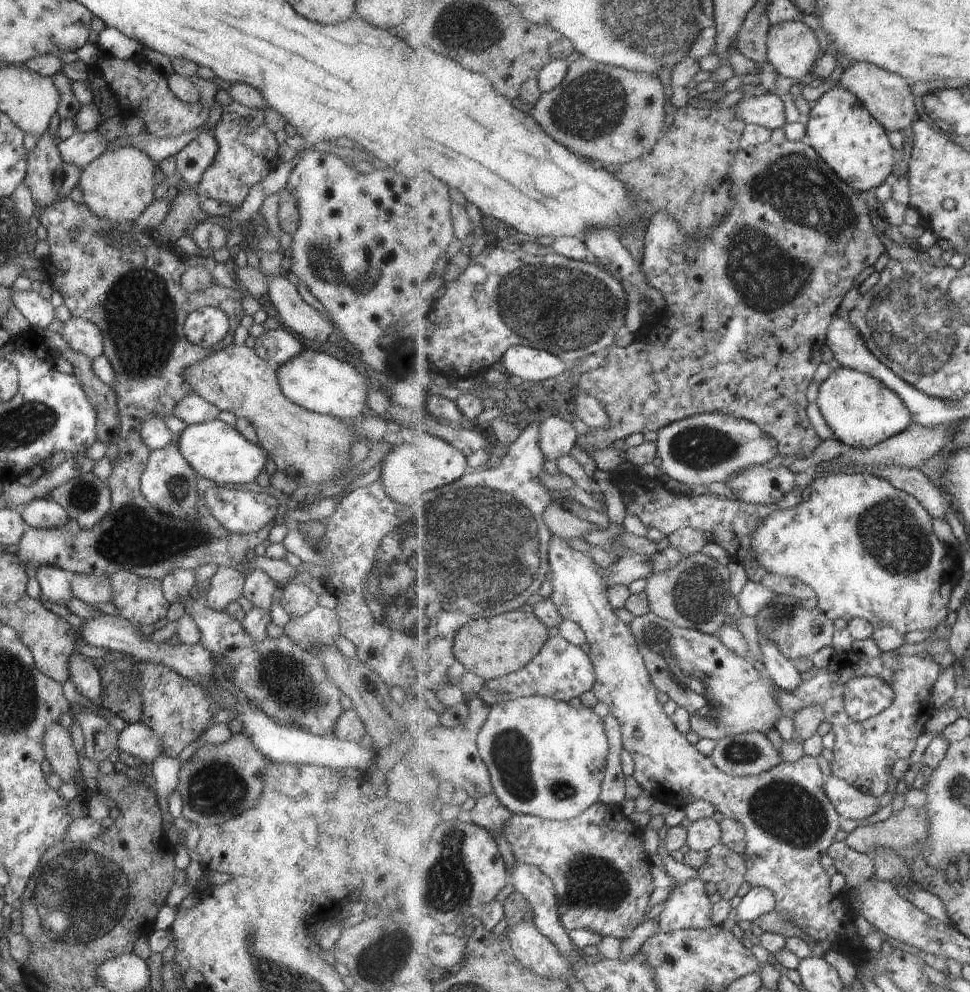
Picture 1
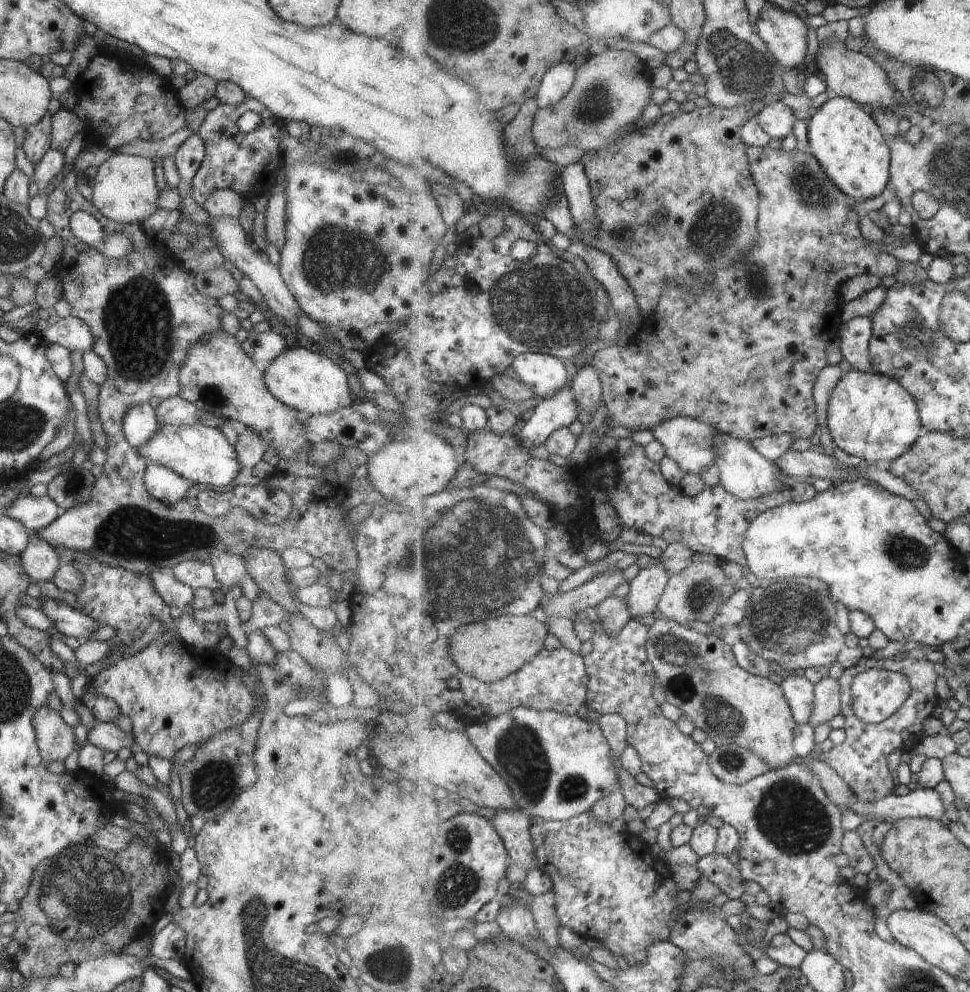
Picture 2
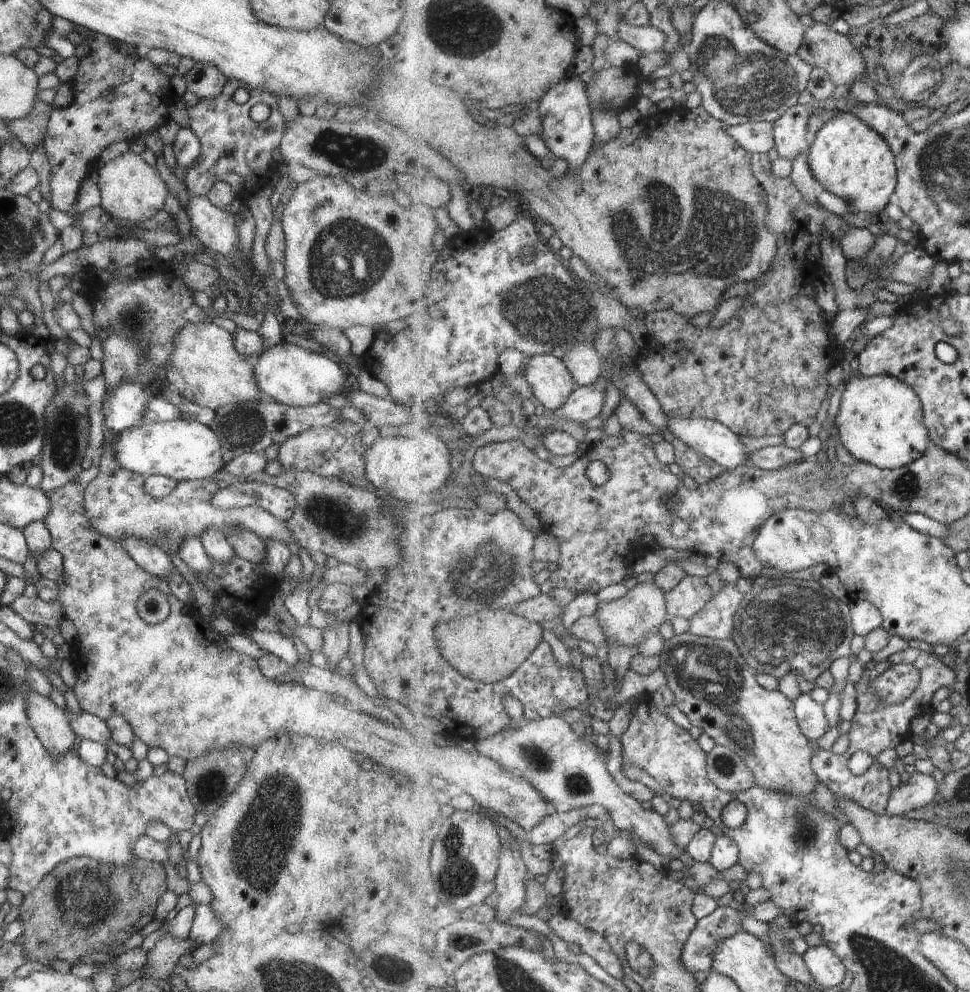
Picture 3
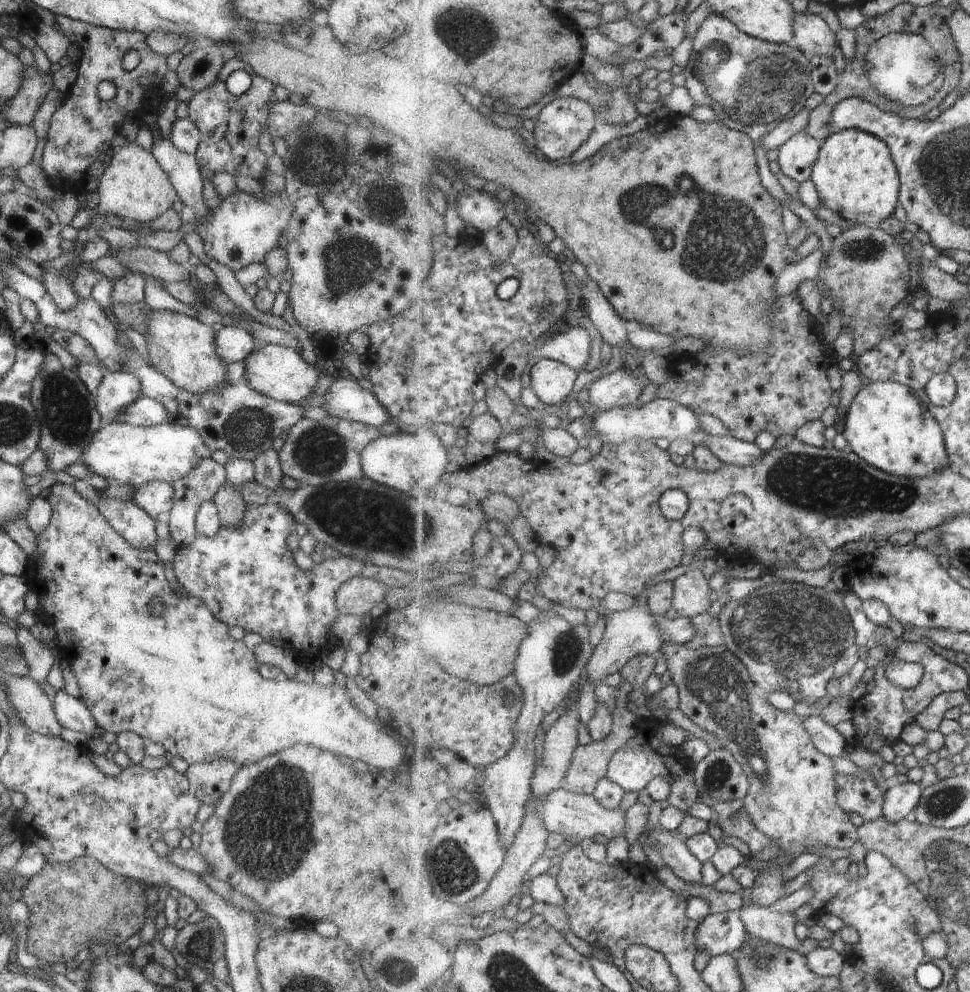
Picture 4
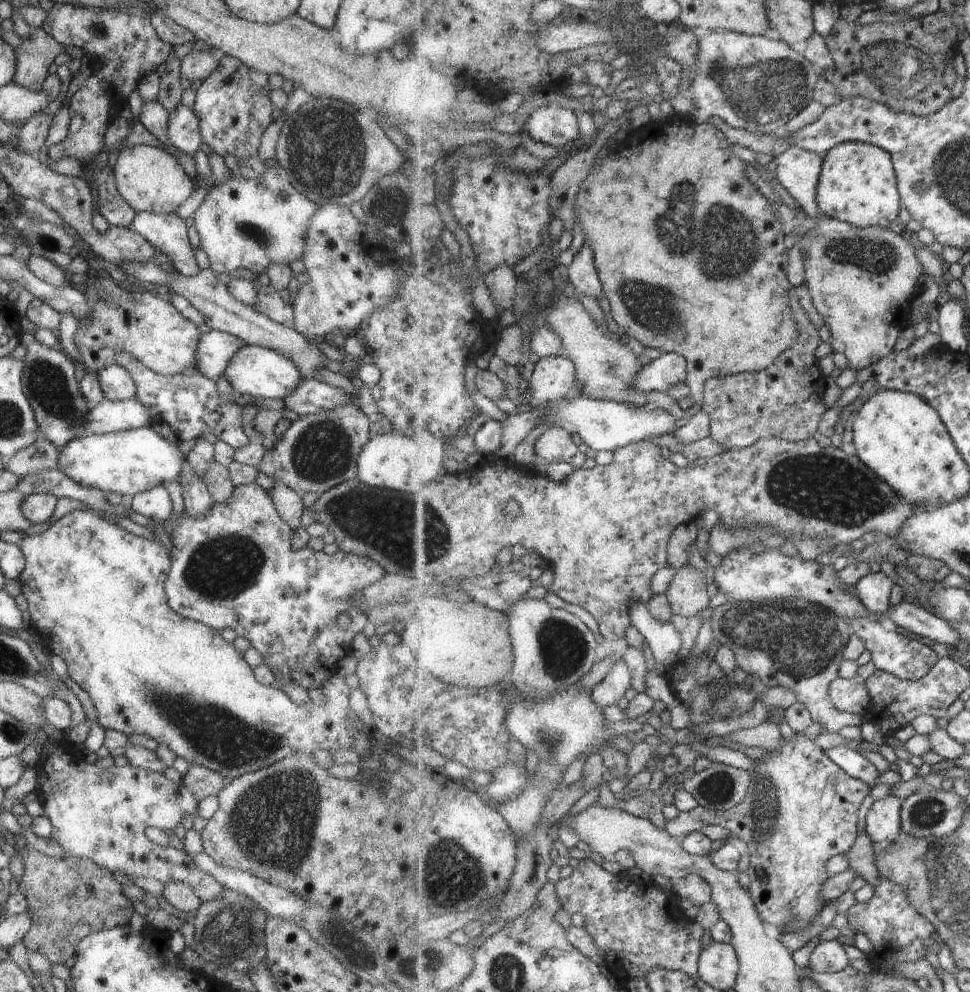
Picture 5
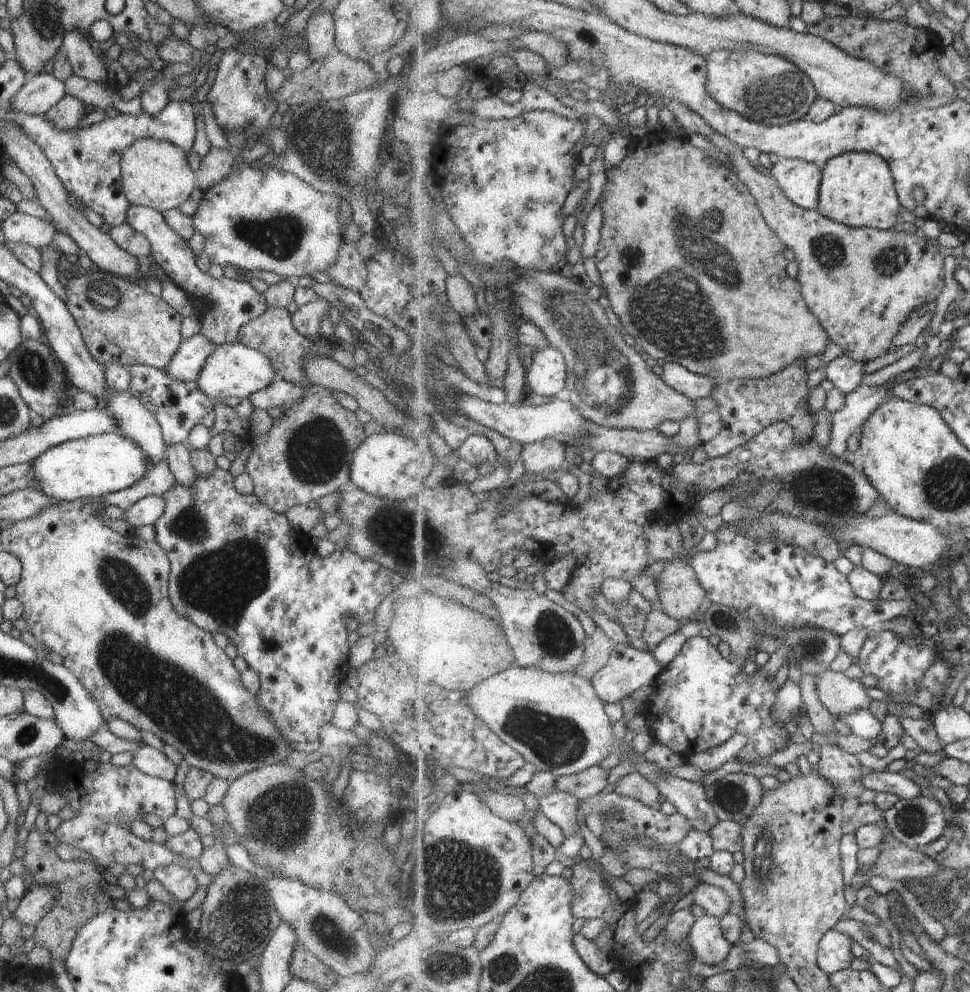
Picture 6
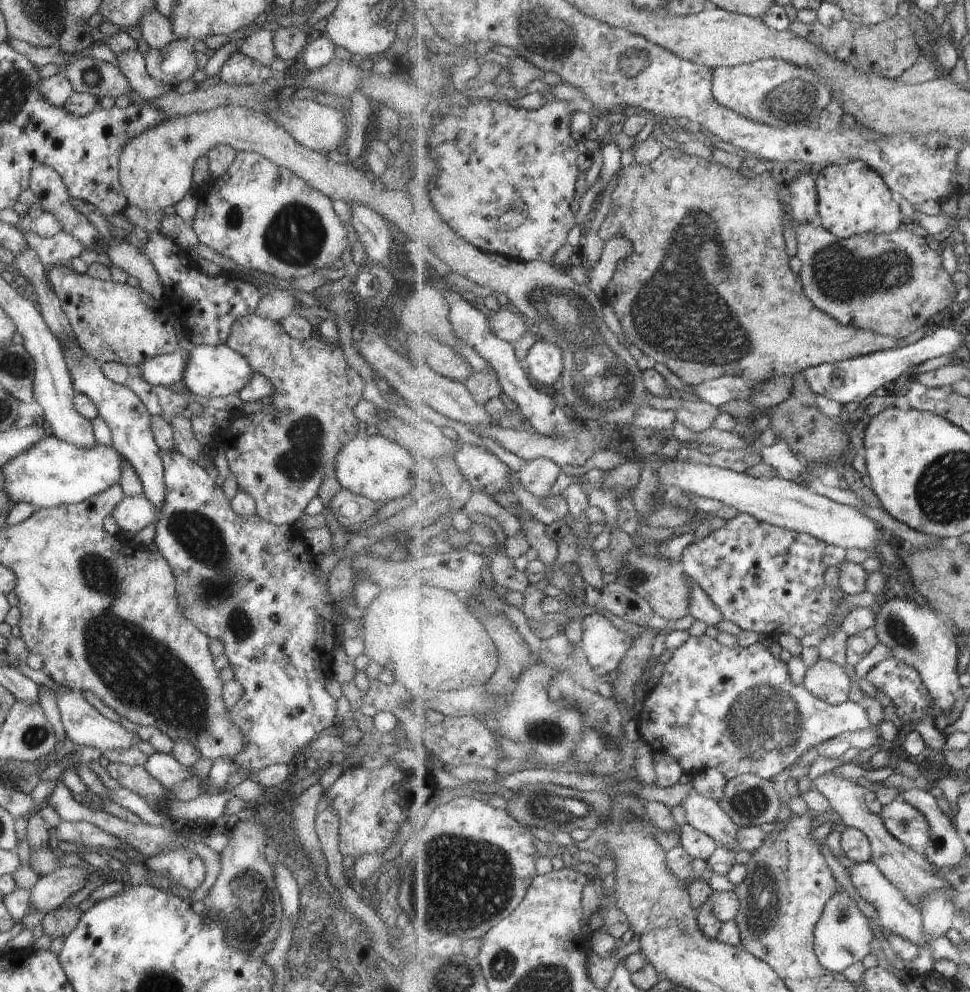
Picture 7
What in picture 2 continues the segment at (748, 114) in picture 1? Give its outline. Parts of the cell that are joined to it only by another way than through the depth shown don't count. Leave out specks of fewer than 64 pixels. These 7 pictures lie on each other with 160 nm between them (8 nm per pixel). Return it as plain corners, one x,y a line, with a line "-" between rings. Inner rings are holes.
777,101
763,108
756,119
771,138
777,138
783,142
792,134
798,118
790,106

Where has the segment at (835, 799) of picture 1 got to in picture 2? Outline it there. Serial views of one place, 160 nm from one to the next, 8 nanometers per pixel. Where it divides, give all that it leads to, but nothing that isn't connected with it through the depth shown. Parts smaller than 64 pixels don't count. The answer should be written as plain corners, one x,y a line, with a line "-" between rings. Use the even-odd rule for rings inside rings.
918,788
908,795
892,794
876,803
861,800
857,794
849,798
849,808
853,812
868,816
868,820
879,818
906,819
907,817
929,817
930,819
947,819
947,808
941,800
941,794
934,789

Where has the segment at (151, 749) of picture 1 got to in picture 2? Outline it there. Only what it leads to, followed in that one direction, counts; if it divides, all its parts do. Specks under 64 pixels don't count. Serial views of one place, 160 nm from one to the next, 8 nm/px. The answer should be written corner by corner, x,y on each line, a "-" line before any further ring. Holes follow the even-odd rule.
96,721
94,726
87,730
85,742
104,750
104,752
116,752
123,747
129,748
134,743
133,740
132,732
124,733
113,723

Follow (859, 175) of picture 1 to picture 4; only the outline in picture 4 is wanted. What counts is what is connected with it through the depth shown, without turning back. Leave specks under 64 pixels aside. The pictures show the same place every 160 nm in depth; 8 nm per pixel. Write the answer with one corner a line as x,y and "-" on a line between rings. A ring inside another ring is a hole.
845,129
831,134
821,148
811,179
825,207
872,229
893,216
900,202
900,173
884,140
859,129

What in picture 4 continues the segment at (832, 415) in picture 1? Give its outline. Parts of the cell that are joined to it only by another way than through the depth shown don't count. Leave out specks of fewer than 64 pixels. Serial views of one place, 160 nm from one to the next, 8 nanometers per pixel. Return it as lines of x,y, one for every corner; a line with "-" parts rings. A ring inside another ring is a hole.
897,381
868,382
863,389
859,389
853,401
846,406
843,436
847,441
847,448
855,451
863,460
886,473
923,479
933,477
938,471
952,466
945,444
945,435
936,416
923,406
921,400
912,388

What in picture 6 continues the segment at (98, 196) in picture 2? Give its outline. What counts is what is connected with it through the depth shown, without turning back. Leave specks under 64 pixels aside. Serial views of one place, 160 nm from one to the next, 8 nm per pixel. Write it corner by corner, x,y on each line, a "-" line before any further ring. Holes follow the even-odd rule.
149,137
135,139
121,154
122,191
129,204
149,207
160,213
177,208
196,188
195,171
186,161
186,150
164,140

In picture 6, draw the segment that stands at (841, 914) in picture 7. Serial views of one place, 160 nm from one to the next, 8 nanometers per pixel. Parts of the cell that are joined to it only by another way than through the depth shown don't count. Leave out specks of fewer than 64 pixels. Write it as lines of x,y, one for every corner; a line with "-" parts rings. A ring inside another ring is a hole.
835,929
827,931
820,942
818,964
830,976
851,968
853,940

